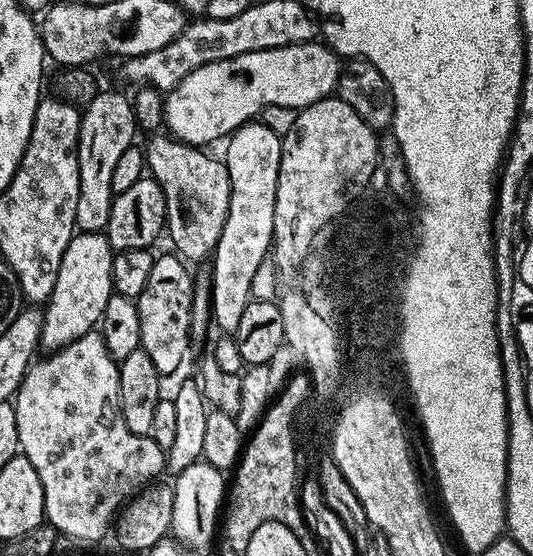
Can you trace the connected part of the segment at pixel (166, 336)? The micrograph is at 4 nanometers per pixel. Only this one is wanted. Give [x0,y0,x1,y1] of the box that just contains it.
[136,253,196,375]

